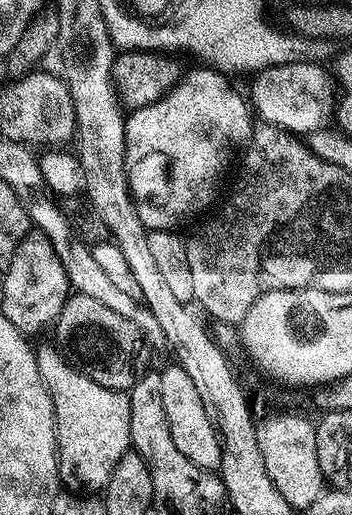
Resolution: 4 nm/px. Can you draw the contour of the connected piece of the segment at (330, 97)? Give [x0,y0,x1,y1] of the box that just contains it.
[248,62,336,136]

